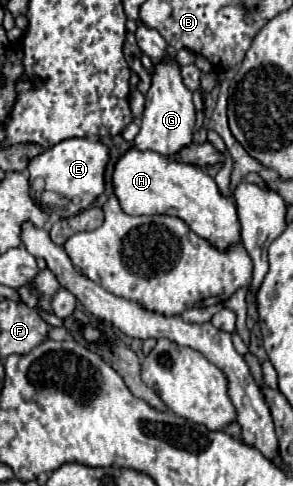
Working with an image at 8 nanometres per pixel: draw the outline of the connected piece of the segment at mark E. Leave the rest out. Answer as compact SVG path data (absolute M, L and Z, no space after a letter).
M69 138L45 150L41 156L33 158L27 170L31 178L43 176L47 182L47 190L59 192L69 200L81 198L81 208L87 208L105 190L107 162L109 162L109 148L97 138Z

